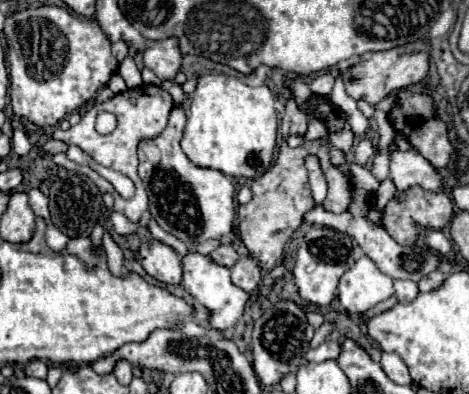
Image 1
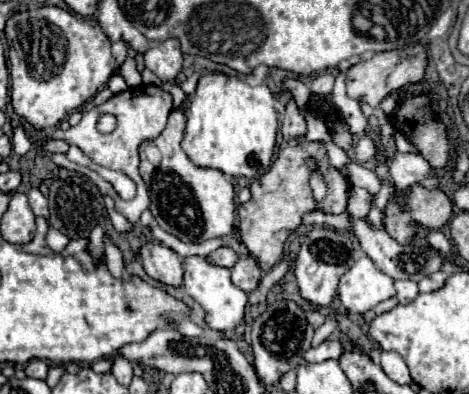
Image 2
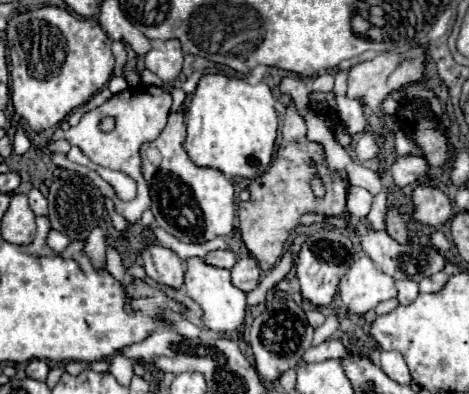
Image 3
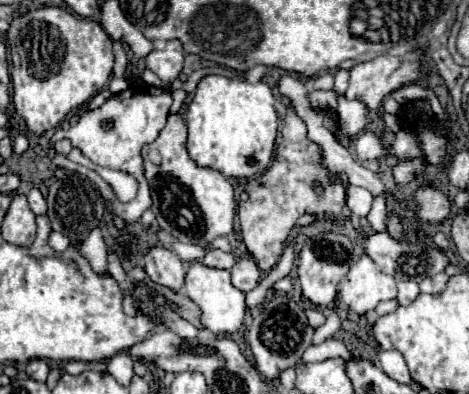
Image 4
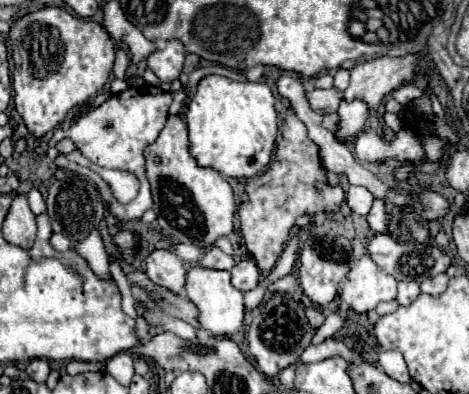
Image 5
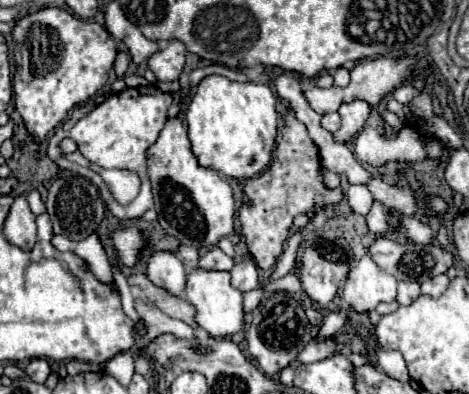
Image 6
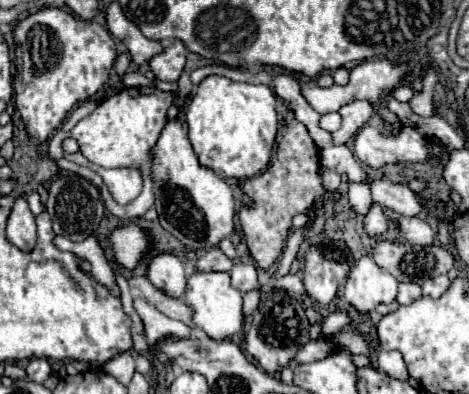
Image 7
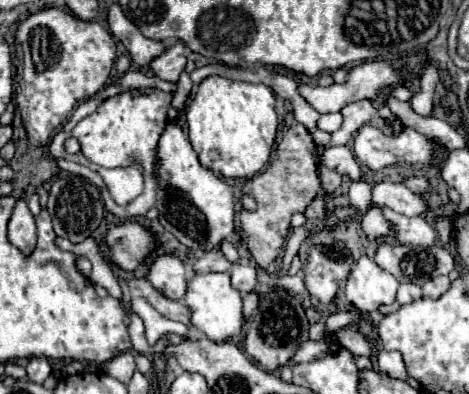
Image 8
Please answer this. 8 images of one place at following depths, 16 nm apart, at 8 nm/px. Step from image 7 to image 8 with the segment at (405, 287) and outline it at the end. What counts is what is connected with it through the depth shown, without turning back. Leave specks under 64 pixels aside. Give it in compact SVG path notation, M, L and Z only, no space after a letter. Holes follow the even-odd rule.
M400 284L398 288L398 302L400 304L410 304L414 300L420 300L424 294L422 294L422 288L416 286L416 284Z

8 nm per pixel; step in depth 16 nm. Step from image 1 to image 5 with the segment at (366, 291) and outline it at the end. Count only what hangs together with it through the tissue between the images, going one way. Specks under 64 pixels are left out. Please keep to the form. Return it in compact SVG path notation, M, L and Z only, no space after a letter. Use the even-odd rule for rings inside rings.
M368 254L354 262L342 282L342 300L360 314L374 310L378 302L390 302L394 298L396 278L382 272Z

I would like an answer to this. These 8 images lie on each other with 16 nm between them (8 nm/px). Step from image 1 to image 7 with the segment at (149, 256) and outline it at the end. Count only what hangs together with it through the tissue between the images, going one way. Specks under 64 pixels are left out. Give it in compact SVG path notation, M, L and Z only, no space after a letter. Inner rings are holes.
M158 254L148 266L148 280L170 298L182 298L186 290L186 268L174 254Z

